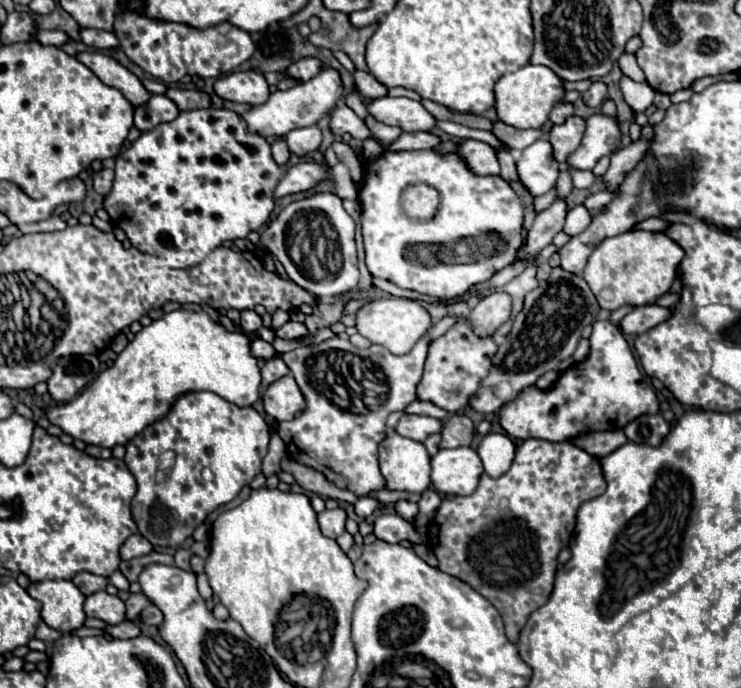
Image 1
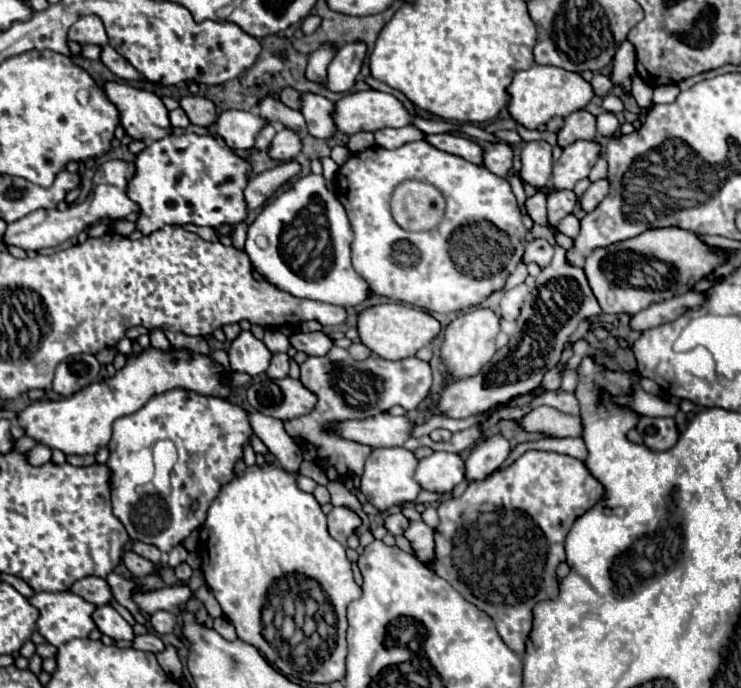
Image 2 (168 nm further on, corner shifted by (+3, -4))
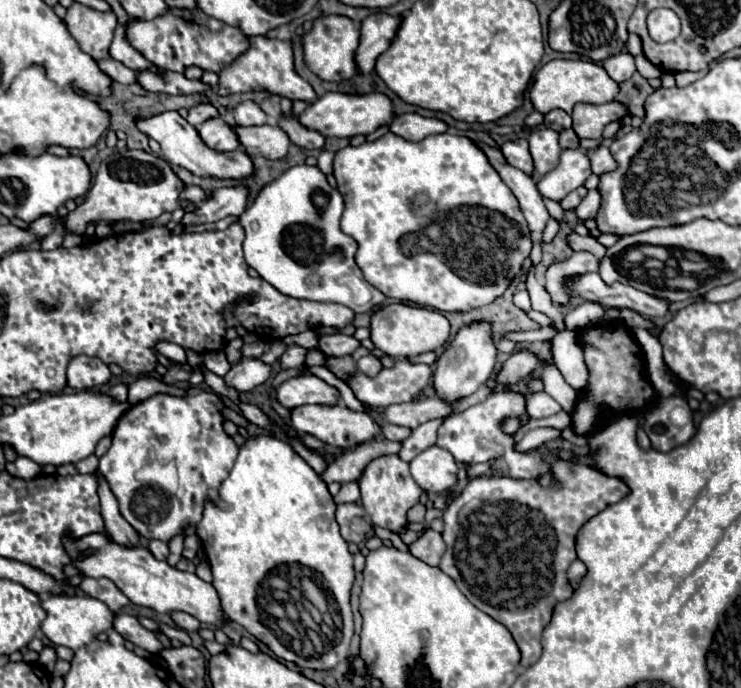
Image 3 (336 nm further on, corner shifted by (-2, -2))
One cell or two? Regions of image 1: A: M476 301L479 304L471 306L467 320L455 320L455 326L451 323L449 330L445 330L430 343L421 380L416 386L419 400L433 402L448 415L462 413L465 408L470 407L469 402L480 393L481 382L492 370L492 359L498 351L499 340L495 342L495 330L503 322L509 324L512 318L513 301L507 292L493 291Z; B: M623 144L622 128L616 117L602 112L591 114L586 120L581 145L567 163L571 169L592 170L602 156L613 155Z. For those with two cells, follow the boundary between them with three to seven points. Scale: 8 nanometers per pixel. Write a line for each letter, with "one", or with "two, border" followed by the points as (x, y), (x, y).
A: two, border (467, 319), (472, 329), (478, 335), (494, 335)
B: one

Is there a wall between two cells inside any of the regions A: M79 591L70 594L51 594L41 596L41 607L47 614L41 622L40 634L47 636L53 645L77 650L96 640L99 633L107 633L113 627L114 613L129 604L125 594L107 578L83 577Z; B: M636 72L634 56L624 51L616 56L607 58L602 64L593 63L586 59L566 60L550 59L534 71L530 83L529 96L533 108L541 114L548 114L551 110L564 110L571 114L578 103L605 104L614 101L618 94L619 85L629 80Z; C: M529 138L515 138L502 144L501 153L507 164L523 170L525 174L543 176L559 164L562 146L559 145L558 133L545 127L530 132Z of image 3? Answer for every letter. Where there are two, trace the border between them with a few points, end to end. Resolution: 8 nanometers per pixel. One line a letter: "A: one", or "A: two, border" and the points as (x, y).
A: two, border (78, 591), (100, 599), (113, 613)
B: two, border (601, 64), (601, 67), (618, 85)
C: two, border (528, 139), (528, 152), (532, 158), (535, 175)

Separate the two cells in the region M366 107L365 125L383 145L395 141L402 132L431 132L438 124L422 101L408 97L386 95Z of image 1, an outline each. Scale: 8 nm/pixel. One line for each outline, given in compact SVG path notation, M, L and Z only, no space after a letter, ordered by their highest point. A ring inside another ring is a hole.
M386 95L371 101L366 107L377 121L396 126L402 132L431 132L438 124L422 101L408 97Z
M366 114L364 118L365 125L368 126L372 134L378 138L381 144L386 145L395 141L396 138L402 133L402 131L396 126L388 126L383 122L377 121L372 114Z

